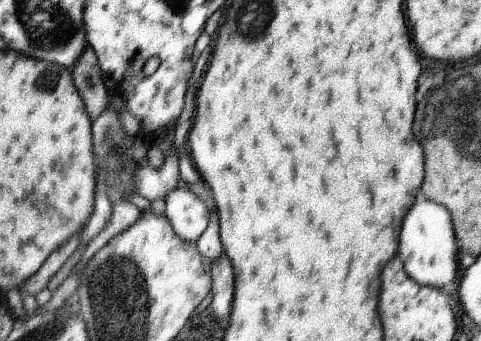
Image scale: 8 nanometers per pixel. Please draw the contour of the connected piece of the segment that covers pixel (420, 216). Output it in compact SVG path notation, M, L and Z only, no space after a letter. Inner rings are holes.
M420 192L416 196L416 202L410 206L410 210L404 216L398 238L398 256L402 259L408 276L420 286L451 291L456 287L461 271L458 266L457 251L454 250L456 241L450 211L424 197Z

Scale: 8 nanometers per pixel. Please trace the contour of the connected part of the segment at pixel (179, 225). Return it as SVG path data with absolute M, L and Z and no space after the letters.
M178 188L165 196L163 214L169 219L176 233L186 242L200 240L202 233L209 228L208 208L198 200L190 189Z

